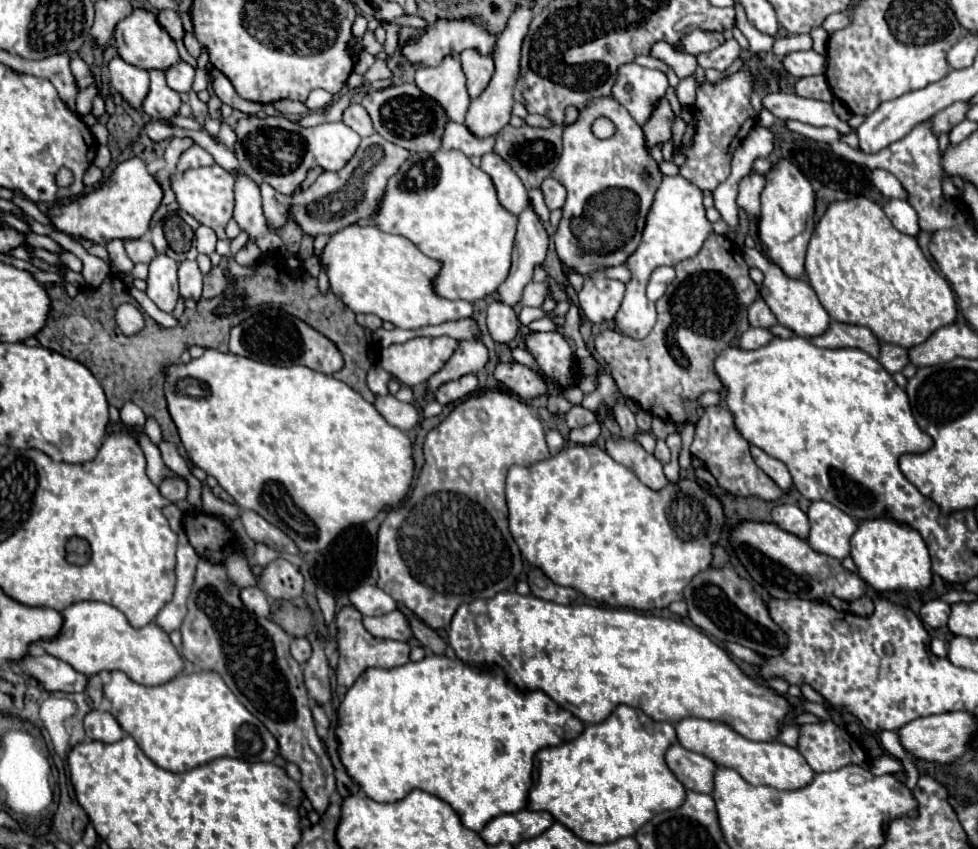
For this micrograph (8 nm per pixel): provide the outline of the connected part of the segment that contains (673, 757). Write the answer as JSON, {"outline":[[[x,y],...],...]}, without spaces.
{"outline":[[[674,743],[666,751],[666,765],[686,789],[712,793],[712,775],[716,771],[716,763],[708,757]]]}

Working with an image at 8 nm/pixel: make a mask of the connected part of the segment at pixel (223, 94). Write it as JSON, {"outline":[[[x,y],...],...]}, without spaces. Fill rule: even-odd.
{"outline":[[[212,69],[212,89],[214,89],[214,93],[222,99],[222,103],[230,105],[232,109],[238,109],[238,111],[242,111],[242,113],[246,113],[246,115],[252,115],[252,113],[262,111],[262,105],[260,105],[260,103],[252,103],[252,101],[242,99],[242,97],[234,91],[232,83],[228,81],[228,77],[226,77],[224,73],[220,73],[218,69]]]}

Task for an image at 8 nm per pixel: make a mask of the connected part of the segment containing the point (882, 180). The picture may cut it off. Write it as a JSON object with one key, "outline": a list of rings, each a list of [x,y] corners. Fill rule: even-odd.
{"outline":[[[874,169],[872,171],[872,183],[882,191],[882,195],[892,197],[892,199],[906,199],[906,193],[900,185],[900,181],[894,175],[888,175],[884,169]]]}

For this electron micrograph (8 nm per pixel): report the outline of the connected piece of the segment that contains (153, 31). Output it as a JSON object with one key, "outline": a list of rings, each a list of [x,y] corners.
{"outline":[[[134,9],[126,19],[122,19],[116,25],[115,31],[122,33],[124,43],[120,46],[115,43],[115,46],[118,55],[127,63],[142,67],[142,69],[168,69],[180,59],[174,39],[168,35],[166,29],[162,29],[156,15],[146,9]]]}

